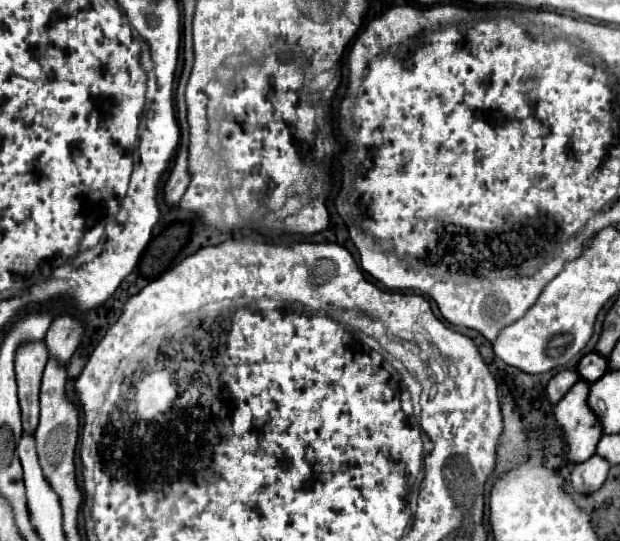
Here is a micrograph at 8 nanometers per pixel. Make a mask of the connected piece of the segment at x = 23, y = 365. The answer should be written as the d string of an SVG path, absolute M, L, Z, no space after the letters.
M44 341L28 343L16 353L16 381L18 381L18 403L22 411L24 433L34 433L38 423L38 391L42 371L48 361Z

